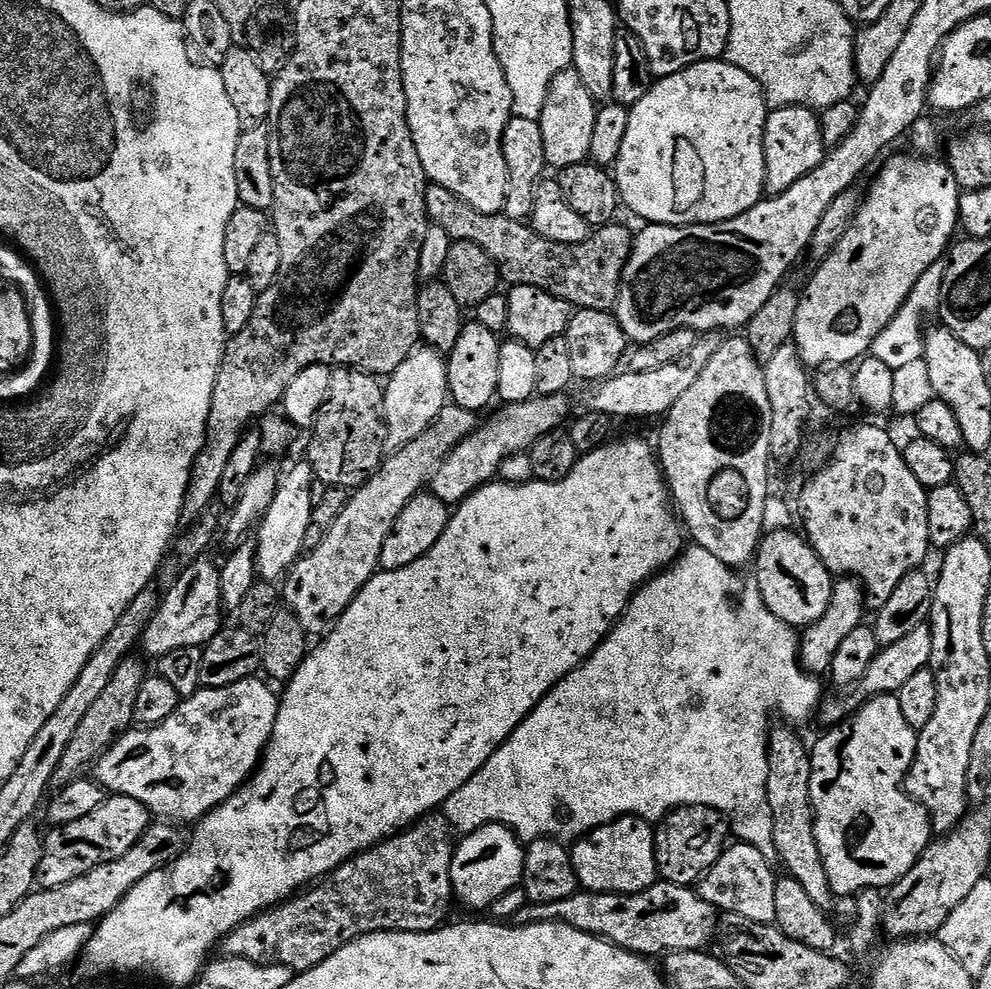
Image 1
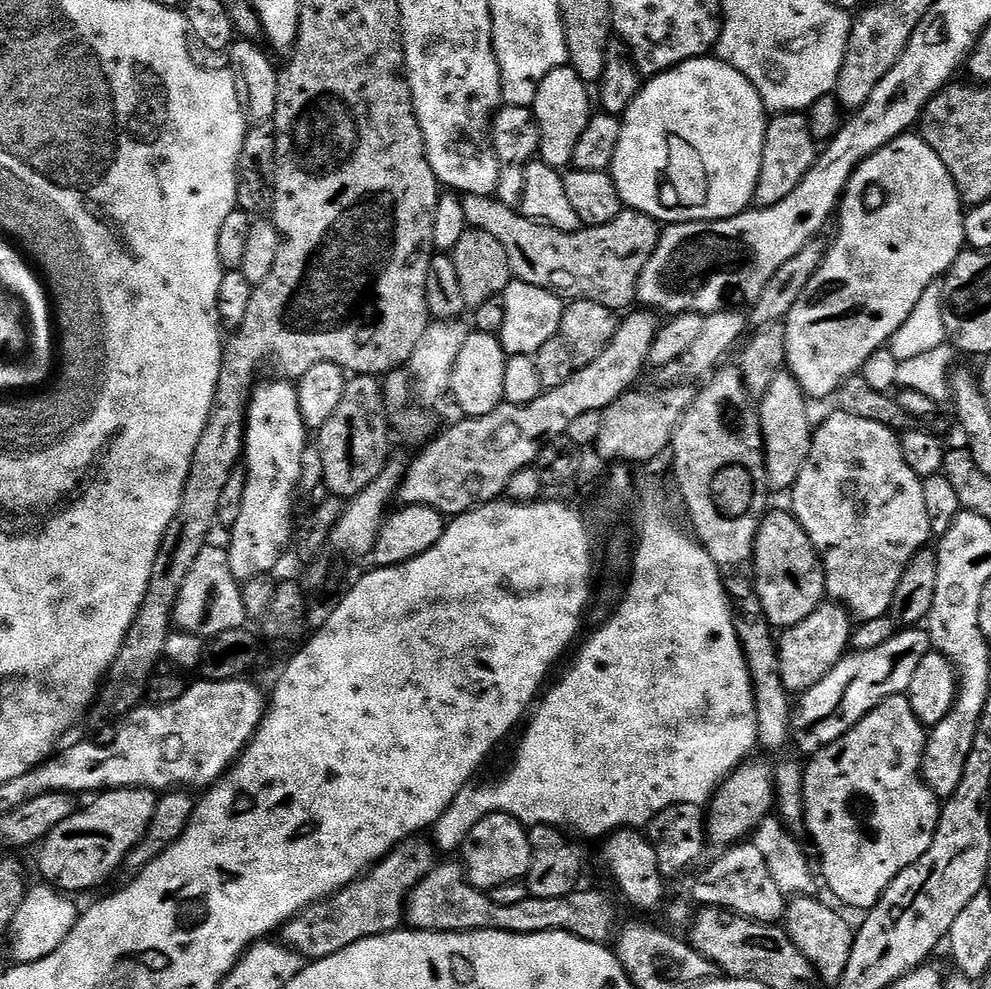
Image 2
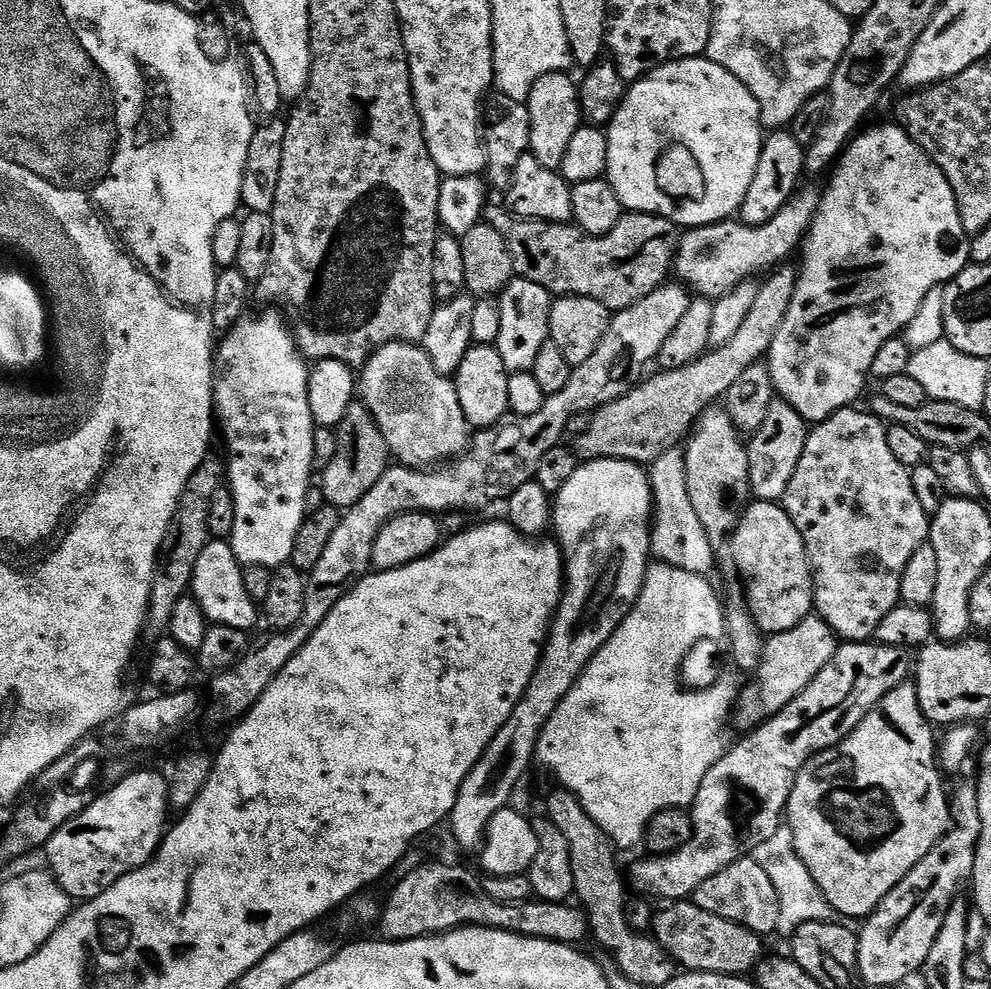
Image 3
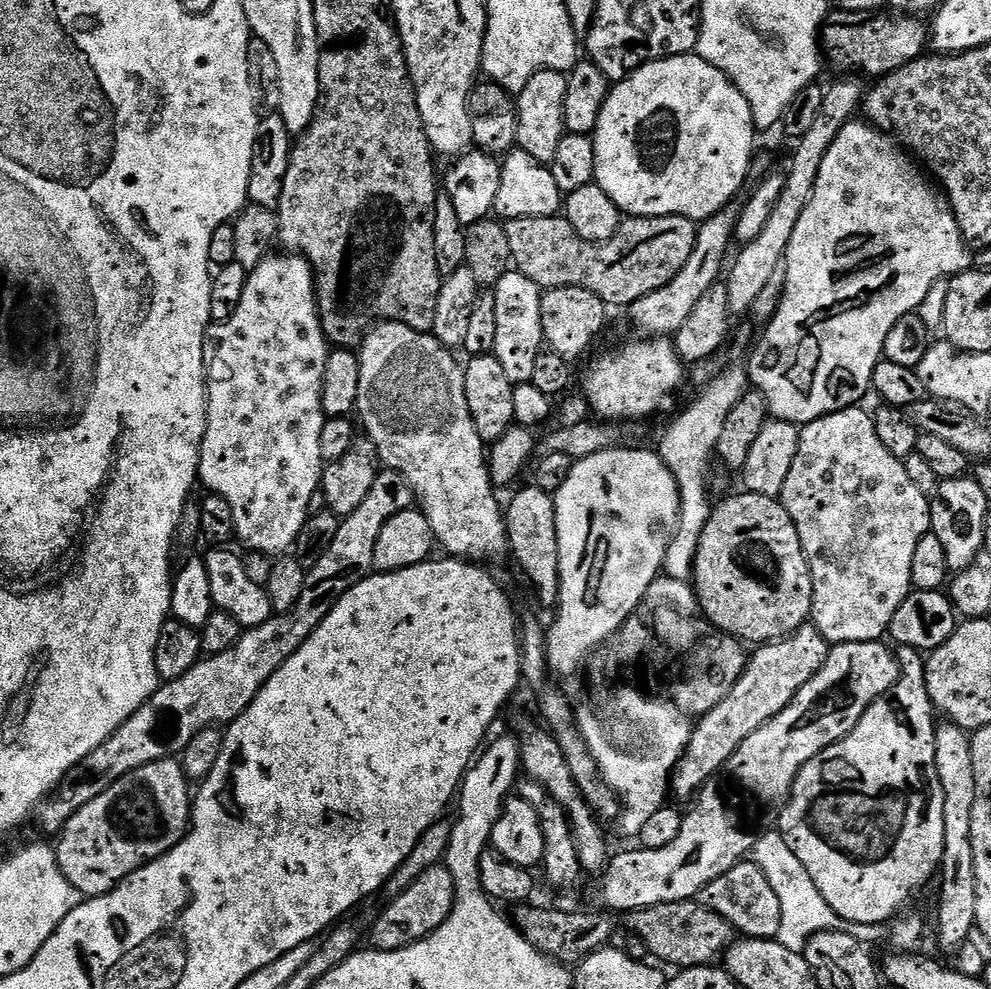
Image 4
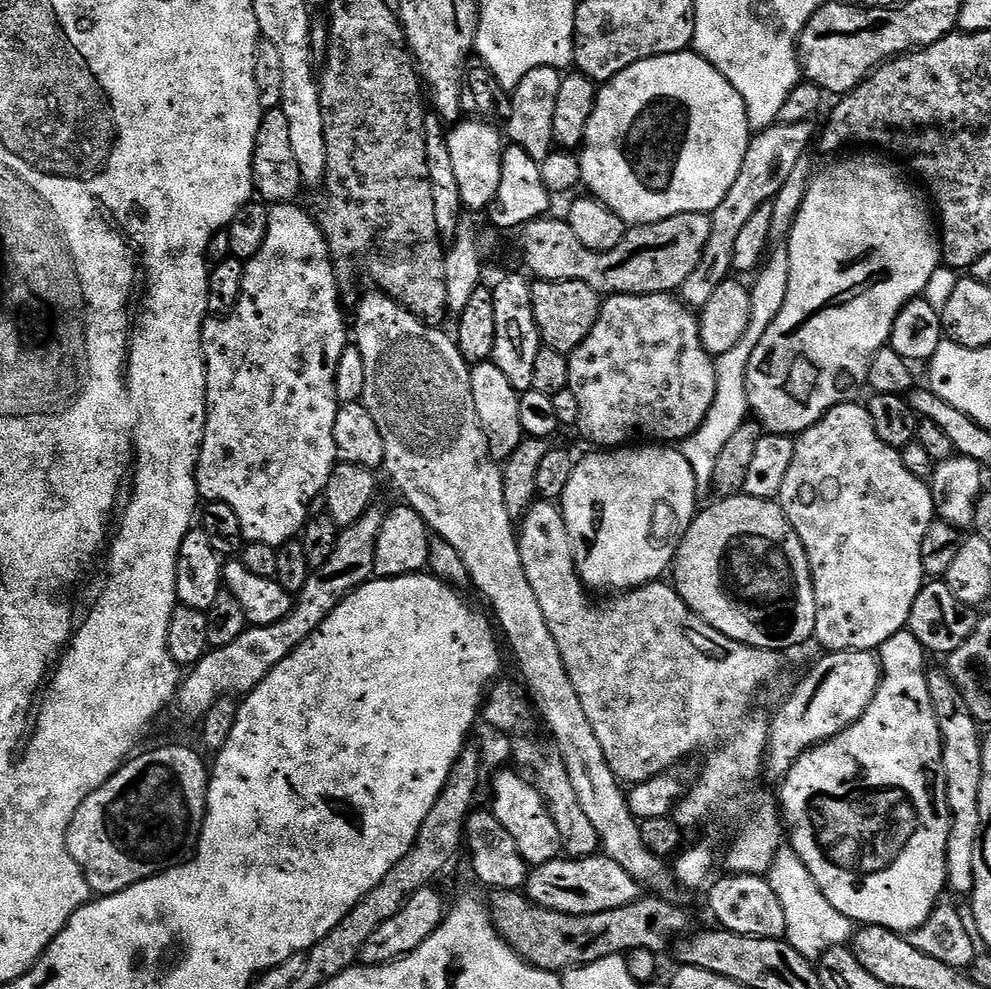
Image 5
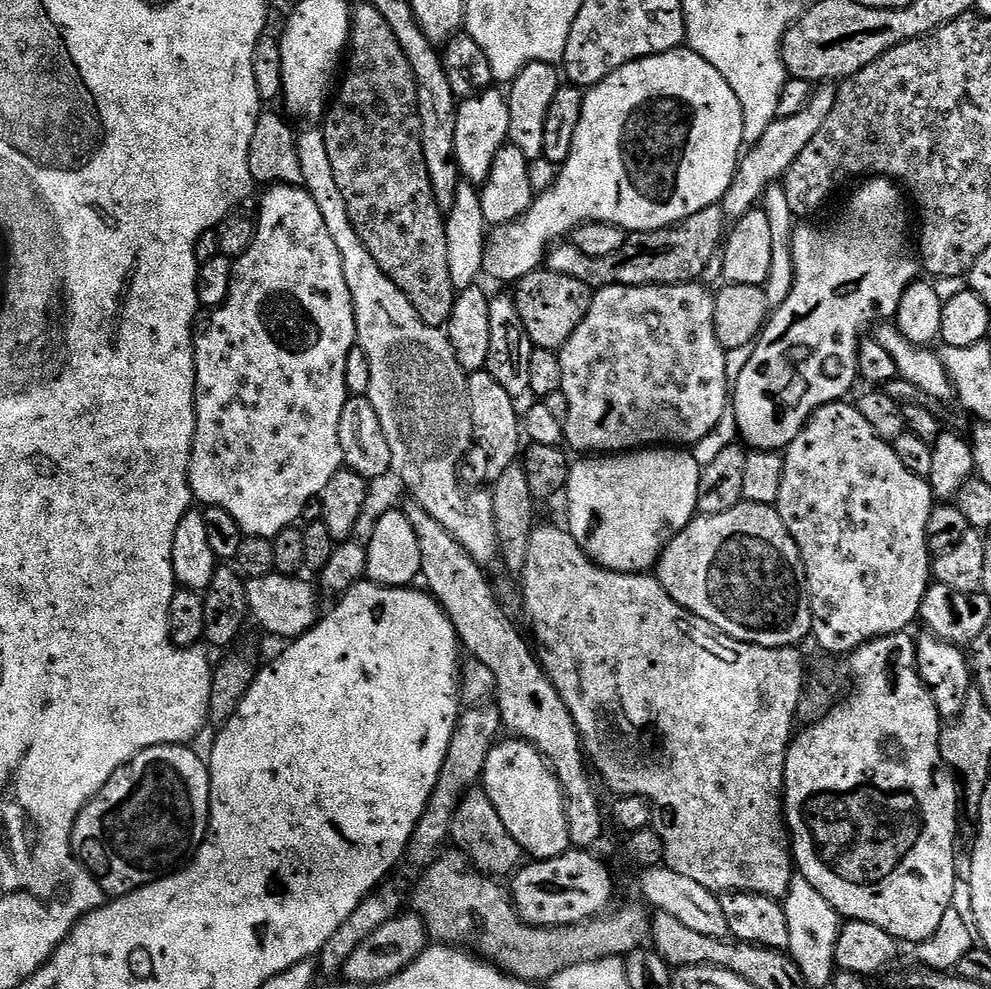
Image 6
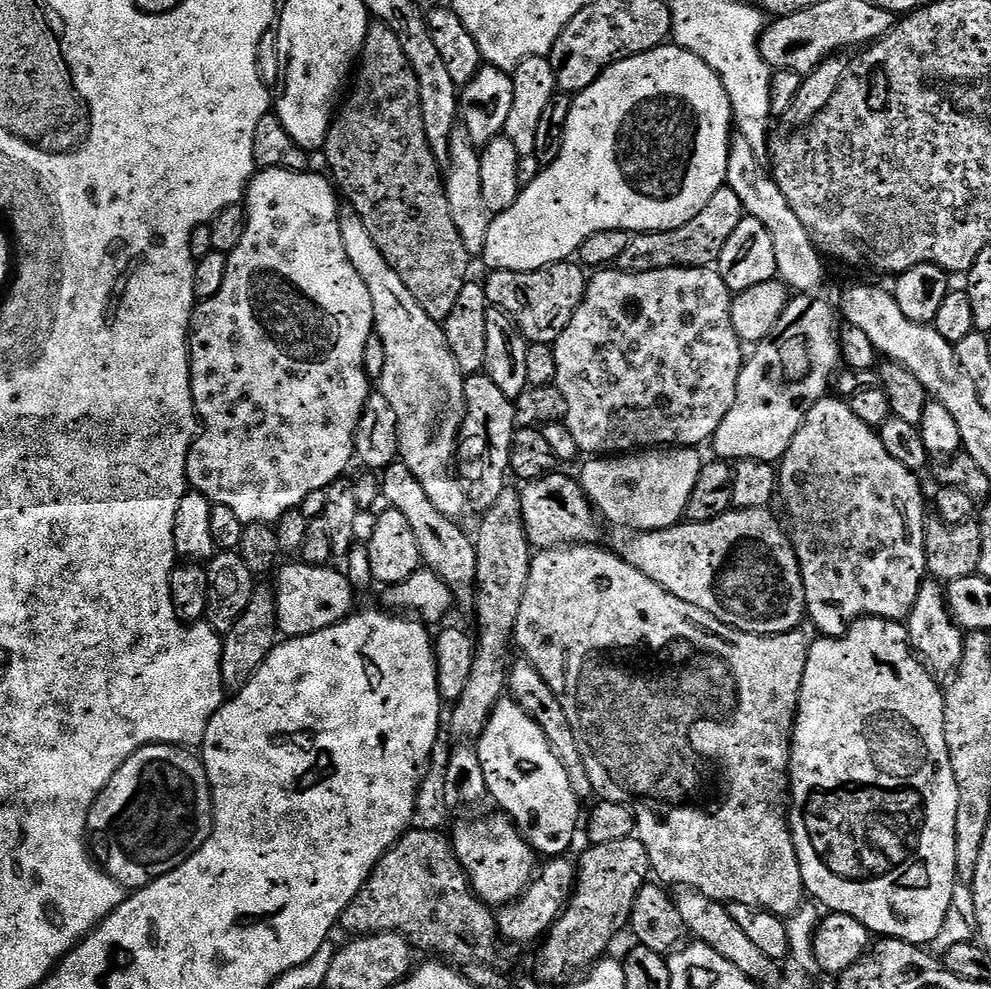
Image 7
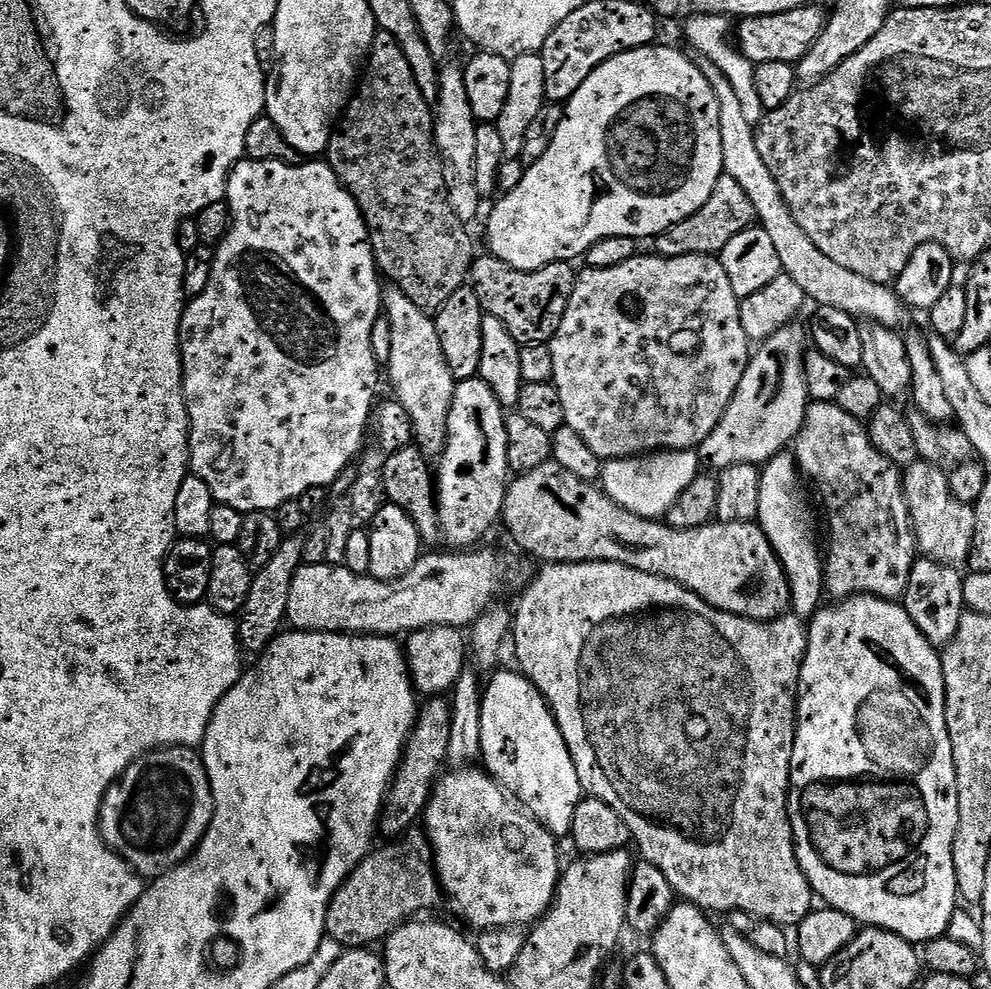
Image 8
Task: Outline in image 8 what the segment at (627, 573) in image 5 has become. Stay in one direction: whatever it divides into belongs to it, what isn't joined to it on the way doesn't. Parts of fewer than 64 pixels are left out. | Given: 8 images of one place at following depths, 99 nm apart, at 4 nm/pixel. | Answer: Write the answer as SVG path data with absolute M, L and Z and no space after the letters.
M699 451L653 452L639 458L609 460L602 468L604 493L618 506L630 510L647 520L667 517L670 506L678 502L678 494L694 482L701 471L702 461Z

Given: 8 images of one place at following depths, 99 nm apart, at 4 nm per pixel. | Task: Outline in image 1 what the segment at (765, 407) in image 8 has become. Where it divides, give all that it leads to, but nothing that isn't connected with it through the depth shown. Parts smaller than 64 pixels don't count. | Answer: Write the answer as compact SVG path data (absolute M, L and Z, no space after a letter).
M916 154L896 156L883 161L884 169L876 176L876 181L868 188L860 201L860 209L846 230L842 242L819 265L812 276L808 289L803 289L794 343L804 363L815 370L833 364L855 365L861 358L869 355L878 334L886 330L887 324L895 318L907 296L918 283L918 278L930 266L943 261L950 245L952 235L958 232L960 222L960 198L962 190L940 158L921 158Z

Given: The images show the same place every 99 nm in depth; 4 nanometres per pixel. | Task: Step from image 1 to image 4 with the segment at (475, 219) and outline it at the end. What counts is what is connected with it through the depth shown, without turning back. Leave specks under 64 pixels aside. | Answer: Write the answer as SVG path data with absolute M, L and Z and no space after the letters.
M557 214L546 218L518 218L504 224L511 263L541 290L585 288L605 305L631 306L638 298L666 286L694 254L697 221L685 216L634 216L620 221L618 234L605 244L578 238L574 226Z

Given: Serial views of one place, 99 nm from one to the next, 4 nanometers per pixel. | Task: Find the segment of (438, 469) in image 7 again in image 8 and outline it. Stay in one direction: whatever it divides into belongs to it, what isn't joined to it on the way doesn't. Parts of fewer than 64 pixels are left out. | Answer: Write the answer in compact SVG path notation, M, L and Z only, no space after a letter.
M388 286L382 292L382 312L392 331L392 349L386 362L386 376L396 383L395 399L412 416L414 444L425 456L439 457L448 440L448 415L458 381L452 376L438 338L436 321L422 311L402 290Z

